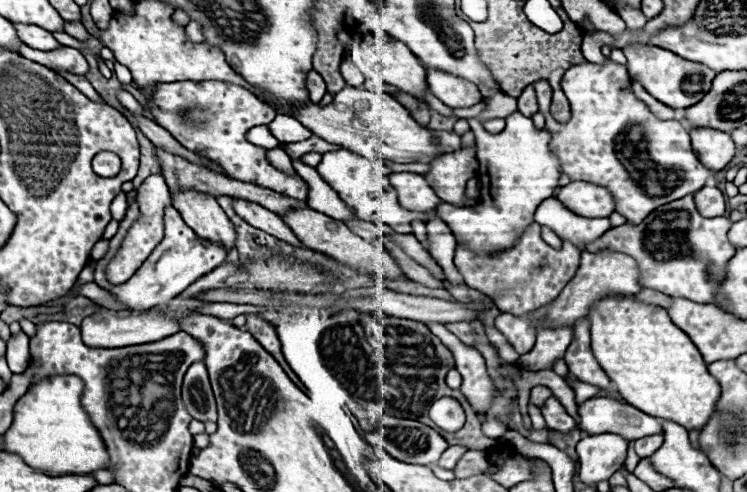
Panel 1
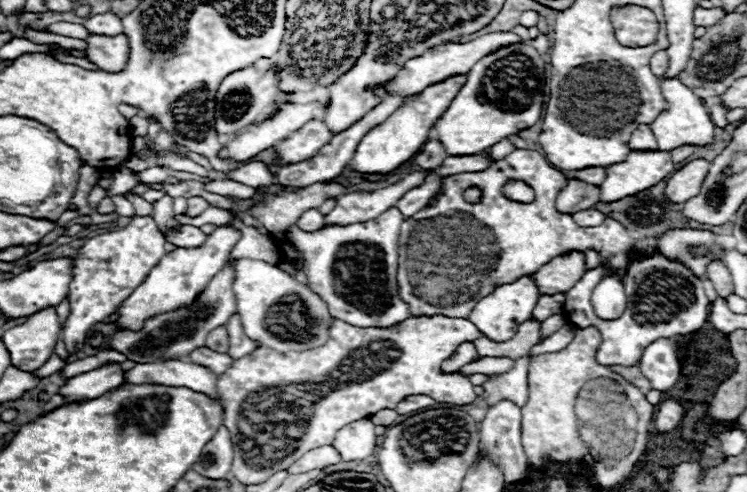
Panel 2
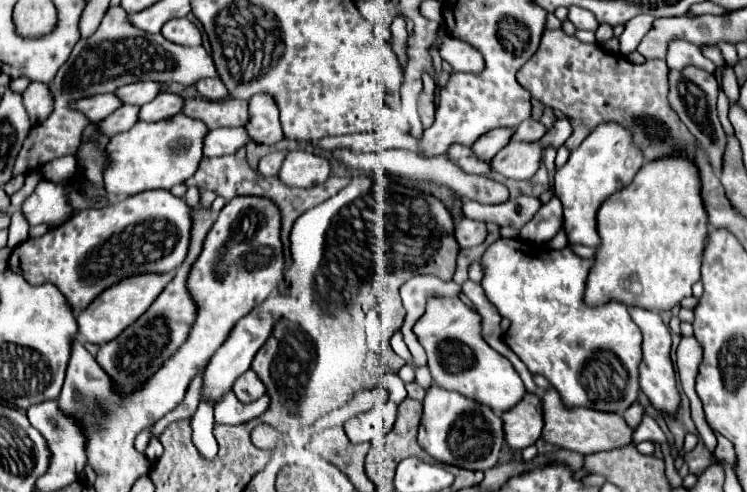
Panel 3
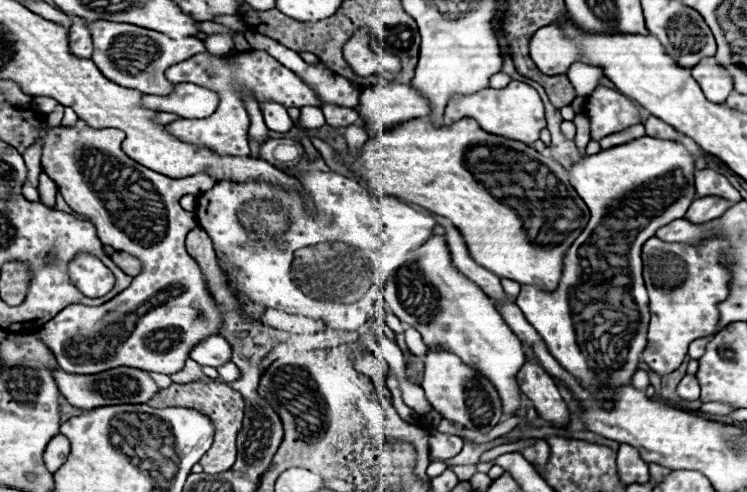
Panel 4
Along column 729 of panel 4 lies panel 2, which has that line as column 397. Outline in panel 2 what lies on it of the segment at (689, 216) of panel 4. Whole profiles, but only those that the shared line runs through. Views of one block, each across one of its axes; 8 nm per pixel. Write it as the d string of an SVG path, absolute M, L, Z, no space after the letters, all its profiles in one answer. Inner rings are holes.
M432 174L428 176L428 180L420 186L420 188L412 188L412 192L406 192L398 202L396 208L408 218L414 216L420 208L424 208L424 204L428 204L428 200L432 200L432 196L436 196L436 192L440 190L440 176Z

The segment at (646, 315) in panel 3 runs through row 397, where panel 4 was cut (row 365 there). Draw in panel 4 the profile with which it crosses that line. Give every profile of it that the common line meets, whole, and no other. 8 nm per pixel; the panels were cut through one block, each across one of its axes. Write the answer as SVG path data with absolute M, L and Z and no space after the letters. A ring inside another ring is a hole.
M656 236L650 238L642 248L644 260L644 280L650 294L650 312L652 320L648 326L648 346L642 352L642 360L648 368L660 376L674 372L688 352L688 344L696 338L710 336L718 326L718 302L728 296L728 272L722 268L722 240L704 240L700 246L662 242Z

